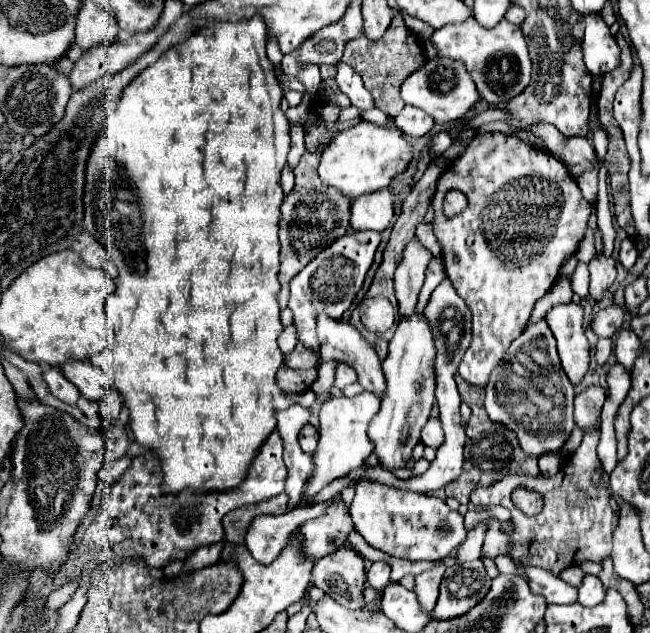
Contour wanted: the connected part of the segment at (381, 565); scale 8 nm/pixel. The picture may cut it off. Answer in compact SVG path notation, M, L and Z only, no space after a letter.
M384 561L372 563L372 567L370 567L370 571L368 571L368 583L370 583L374 589L386 587L386 585L390 583L390 565L384 563Z

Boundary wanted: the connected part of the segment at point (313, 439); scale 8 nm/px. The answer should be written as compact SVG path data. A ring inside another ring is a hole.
M310 423L300 431L300 447L304 453L314 453L316 451L316 445L318 445L318 429L312 427Z

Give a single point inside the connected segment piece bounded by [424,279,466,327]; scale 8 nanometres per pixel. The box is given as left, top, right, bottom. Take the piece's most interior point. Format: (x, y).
(443, 296)

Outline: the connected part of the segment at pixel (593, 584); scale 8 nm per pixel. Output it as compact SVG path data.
M584 575L582 585L578 587L578 601L584 607L592 607L600 603L600 597L604 597L604 585L594 575Z

